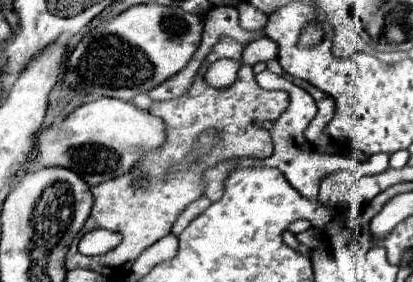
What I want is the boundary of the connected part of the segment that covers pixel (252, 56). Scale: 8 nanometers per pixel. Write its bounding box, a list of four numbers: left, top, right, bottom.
[241,38,278,66]

